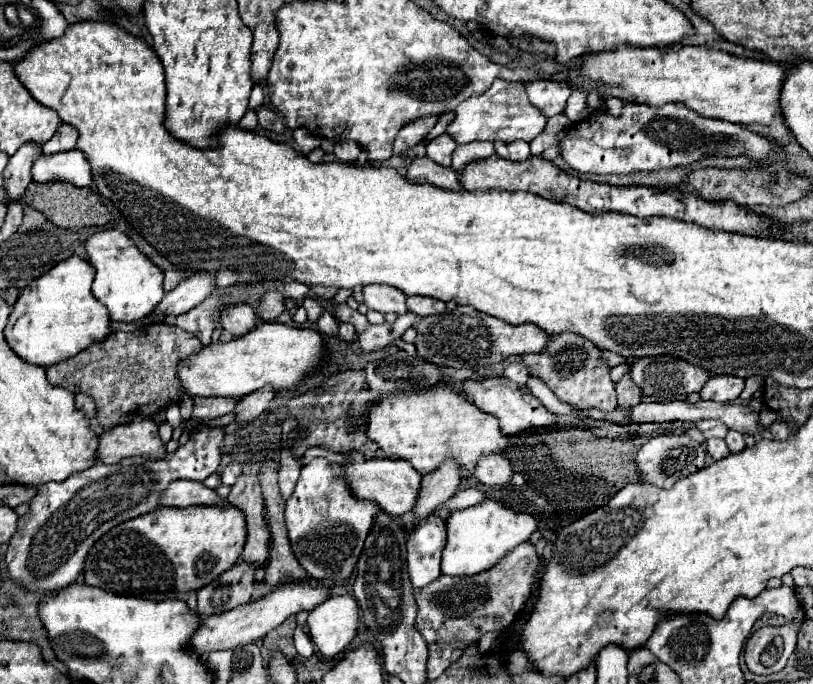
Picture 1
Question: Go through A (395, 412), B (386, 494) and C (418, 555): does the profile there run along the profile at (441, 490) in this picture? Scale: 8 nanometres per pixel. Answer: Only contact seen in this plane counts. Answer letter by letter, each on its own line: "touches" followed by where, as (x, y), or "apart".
A: touches (443, 462)
B: touches (419, 493)
C: touches (424, 517)

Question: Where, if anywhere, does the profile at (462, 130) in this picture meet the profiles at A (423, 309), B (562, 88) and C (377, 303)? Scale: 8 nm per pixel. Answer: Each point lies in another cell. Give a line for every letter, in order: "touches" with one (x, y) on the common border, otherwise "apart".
A: apart
B: touches (532, 103)
C: apart

